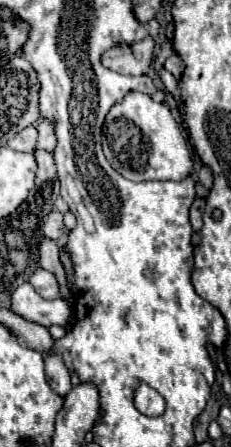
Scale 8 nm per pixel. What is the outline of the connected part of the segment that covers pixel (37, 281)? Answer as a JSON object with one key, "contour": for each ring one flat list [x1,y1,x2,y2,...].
{"contour":[[38,269,36,273,32,273,30,285,32,285,32,287,36,289,36,293,42,295,44,299,56,299,56,297,58,297,56,277,54,277,52,273,46,273,44,269]]}

